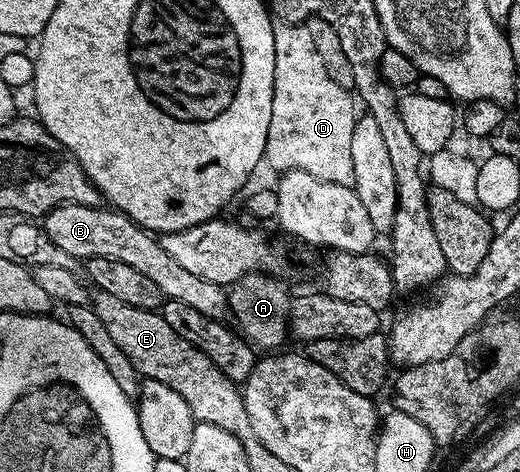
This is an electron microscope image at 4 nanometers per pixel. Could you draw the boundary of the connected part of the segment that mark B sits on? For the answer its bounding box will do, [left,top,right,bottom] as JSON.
[42,205,228,319]

